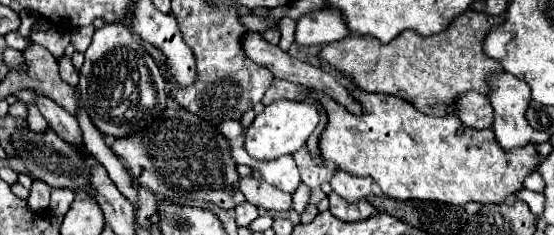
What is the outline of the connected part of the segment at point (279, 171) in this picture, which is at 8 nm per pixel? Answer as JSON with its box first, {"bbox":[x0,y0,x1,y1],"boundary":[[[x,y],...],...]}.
{"bbox":[231,140,299,194],"boundary":[[[241,140],[235,142],[235,148],[231,150],[231,156],[237,158],[235,162],[249,166],[251,170],[257,170],[261,174],[261,178],[269,184],[273,184],[275,188],[293,194],[295,188],[299,186],[299,170],[297,164],[293,162],[293,158],[277,158],[277,162],[257,162],[257,158],[249,158],[249,154],[245,154],[245,148],[241,146]]]}

